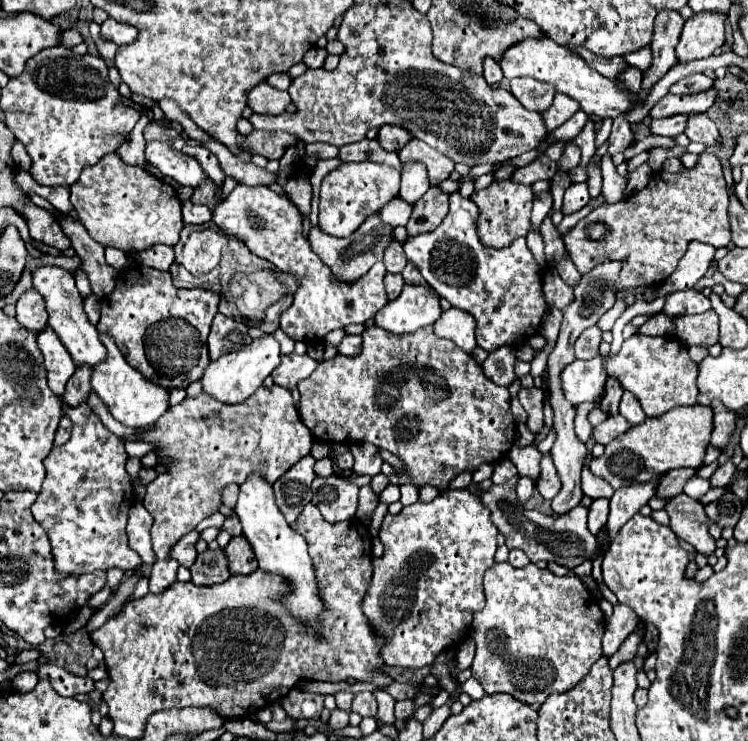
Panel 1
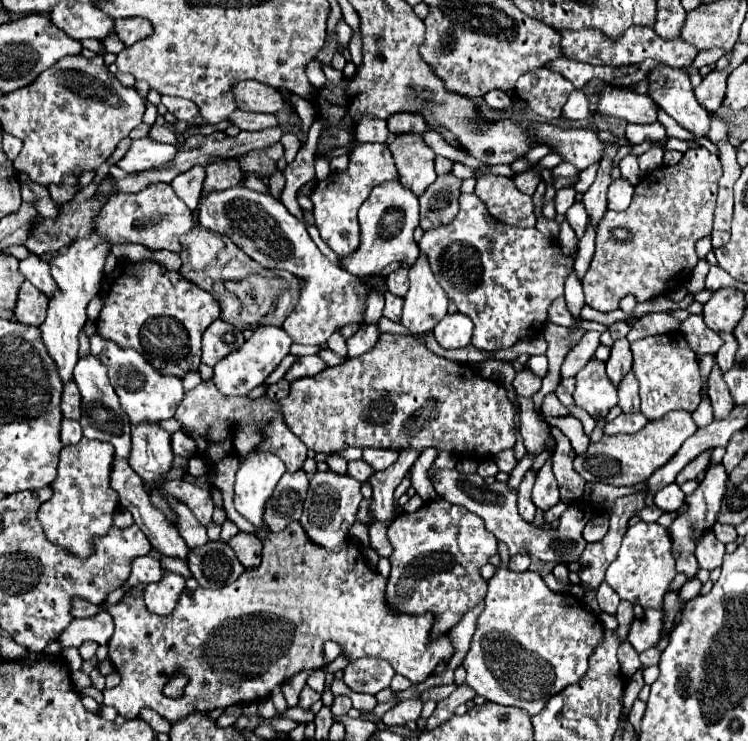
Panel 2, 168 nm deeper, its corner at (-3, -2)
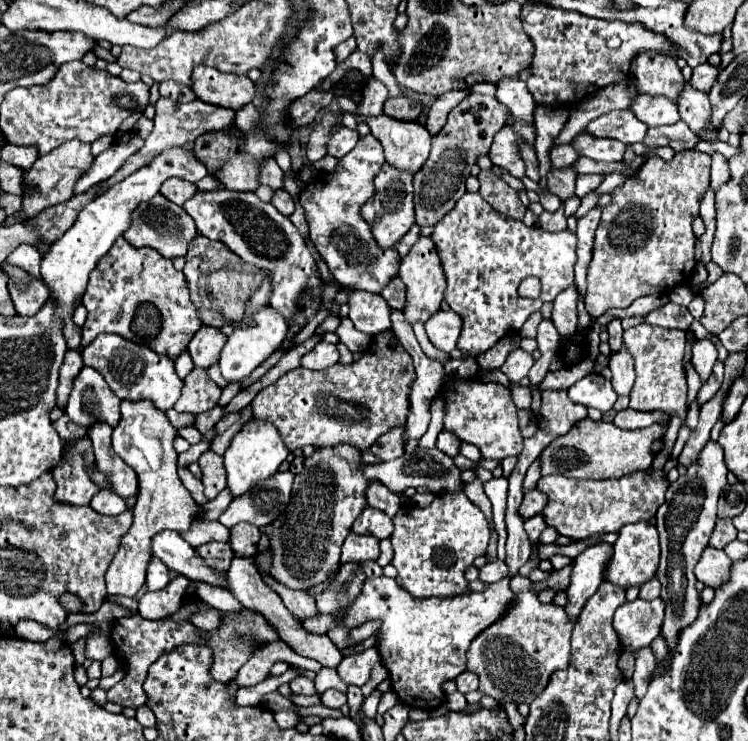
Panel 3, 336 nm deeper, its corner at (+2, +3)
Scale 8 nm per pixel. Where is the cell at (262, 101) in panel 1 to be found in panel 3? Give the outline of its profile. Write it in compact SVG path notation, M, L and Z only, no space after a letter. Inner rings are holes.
M196 66L192 72L192 90L208 104L240 110L256 96L256 84L248 76L224 74L216 68Z

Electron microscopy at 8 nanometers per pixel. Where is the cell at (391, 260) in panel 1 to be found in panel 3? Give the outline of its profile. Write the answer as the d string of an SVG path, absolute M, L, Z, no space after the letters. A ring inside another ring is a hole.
M396 276L388 282L388 286L384 286L384 290L380 292L384 296L384 300L392 306L392 308L398 308L402 310L404 308L404 300L406 300L406 288L402 284L402 280Z

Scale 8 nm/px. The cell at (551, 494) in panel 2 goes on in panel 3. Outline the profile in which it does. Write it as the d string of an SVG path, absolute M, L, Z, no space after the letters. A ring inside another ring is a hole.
M534 486L532 490L528 490L528 492L524 494L524 502L522 502L522 506L520 506L520 514L522 514L524 518L530 518L530 516L534 516L534 514L540 514L540 512L544 510L544 506L546 506L544 494L540 494L540 490L536 490L536 486Z

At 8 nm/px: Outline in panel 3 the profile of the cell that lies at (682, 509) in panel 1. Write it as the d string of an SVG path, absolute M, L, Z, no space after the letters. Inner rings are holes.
M712 546L704 548L704 554L700 556L694 574L700 582L718 588L720 584L724 584L728 580L728 570L730 570L732 560L726 556L724 550L716 550Z

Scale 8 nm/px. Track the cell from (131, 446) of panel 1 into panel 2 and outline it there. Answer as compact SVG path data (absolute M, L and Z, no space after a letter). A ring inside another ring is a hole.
M182 431L172 434L171 448L175 455L182 455L187 458L194 457L197 452L196 443Z

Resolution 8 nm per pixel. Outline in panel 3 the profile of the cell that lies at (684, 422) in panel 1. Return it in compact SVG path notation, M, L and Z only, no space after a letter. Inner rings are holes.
M584 418L572 428L568 434L556 438L544 452L542 458L542 476L546 474L562 474L566 478L578 480L608 480L622 478L626 474L634 474L638 470L648 470L654 460L652 444L662 442L668 426L650 426L638 430L622 430L612 422L590 420Z

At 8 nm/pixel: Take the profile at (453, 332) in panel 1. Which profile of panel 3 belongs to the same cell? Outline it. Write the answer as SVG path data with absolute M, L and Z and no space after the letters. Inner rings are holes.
M438 310L436 314L430 316L430 320L424 326L426 326L426 334L430 342L436 348L444 352L452 352L456 348L456 342L462 330L462 318L456 312Z

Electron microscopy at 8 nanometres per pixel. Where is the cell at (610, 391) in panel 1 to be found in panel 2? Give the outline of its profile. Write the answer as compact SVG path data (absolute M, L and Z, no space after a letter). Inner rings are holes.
M619 339L611 347L611 357L607 359L607 375L613 383L619 383L631 371L631 349L627 339Z

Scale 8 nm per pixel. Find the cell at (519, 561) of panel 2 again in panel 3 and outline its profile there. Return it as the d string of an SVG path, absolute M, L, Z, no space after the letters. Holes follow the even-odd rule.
M494 560L480 568L480 580L488 582L488 584L494 584L506 576L508 576L508 564L504 560Z

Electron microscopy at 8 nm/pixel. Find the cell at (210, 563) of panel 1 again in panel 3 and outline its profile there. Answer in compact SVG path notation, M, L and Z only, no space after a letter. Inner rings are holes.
M208 542L196 548L196 554L208 564L212 566L212 570L220 570L220 574L228 572L228 566L232 564L234 552L230 548L228 542Z

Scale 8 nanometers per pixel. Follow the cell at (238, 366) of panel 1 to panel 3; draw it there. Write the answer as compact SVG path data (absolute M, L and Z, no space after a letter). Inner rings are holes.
M264 308L260 312L254 314L254 326L242 326L236 328L232 336L228 336L228 342L222 348L220 354L220 372L228 382L242 382L244 378L248 378L274 350L278 350L284 342L288 334L288 326L284 322L284 318L272 310L272 308Z

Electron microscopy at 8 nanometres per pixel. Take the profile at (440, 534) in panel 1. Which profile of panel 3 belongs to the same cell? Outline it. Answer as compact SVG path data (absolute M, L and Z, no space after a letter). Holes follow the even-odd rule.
M464 492L438 494L434 502L426 508L404 504L396 512L392 522L392 566L398 570L398 580L410 596L448 598L466 592L470 594L470 586L464 578L464 572L474 562L474 558L486 554L490 530L482 510L472 504Z

